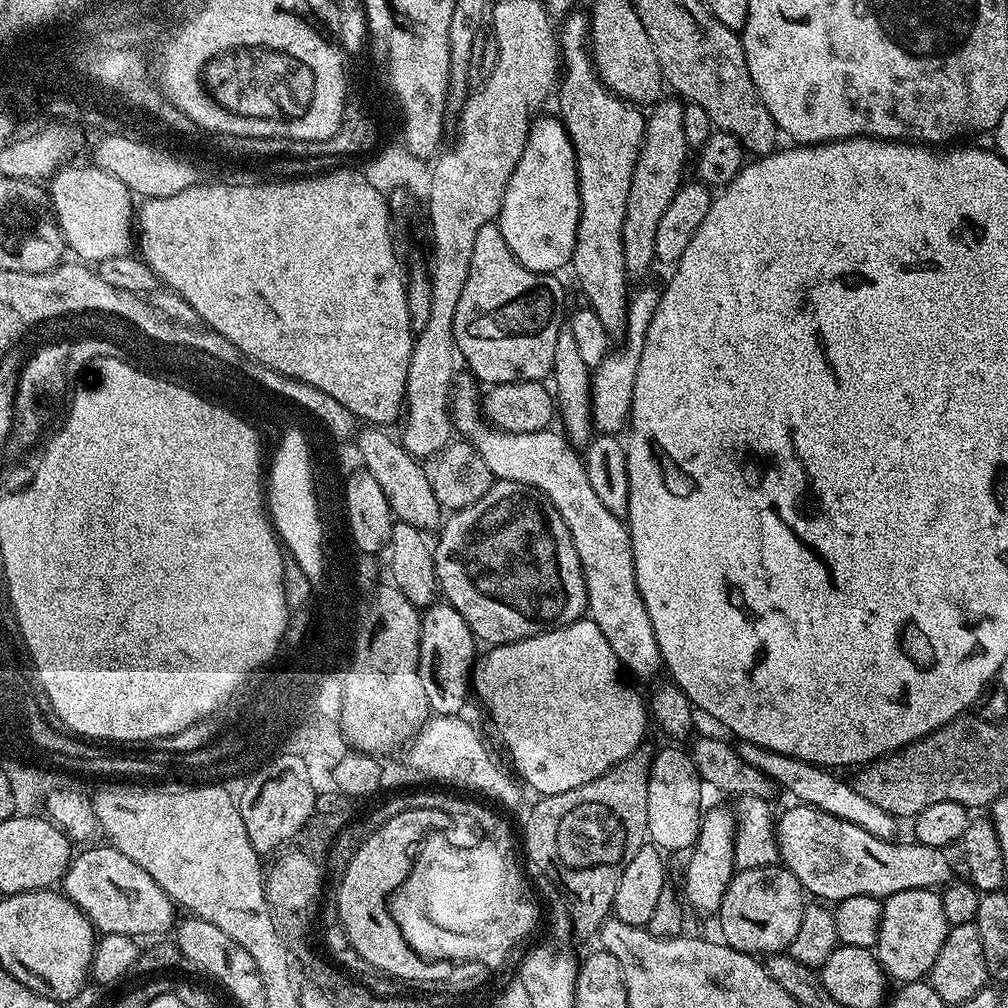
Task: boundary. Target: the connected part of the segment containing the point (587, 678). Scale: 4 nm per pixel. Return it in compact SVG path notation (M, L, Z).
M581 618L513 644L494 644L487 651L474 664L475 695L480 695L485 710L492 715L492 724L512 759L511 771L520 775L536 794L550 796L582 787L641 747L645 701L640 701L639 694L624 684L620 659L591 618Z

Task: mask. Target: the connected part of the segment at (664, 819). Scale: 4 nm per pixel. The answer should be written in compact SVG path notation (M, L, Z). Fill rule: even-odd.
M664 748L657 751L652 757L650 776L648 782L648 793L646 794L646 818L648 819L648 840L655 847L668 852L687 853L692 845L696 843L696 835L700 833L700 788L702 781L698 770L694 766L691 755L680 748Z

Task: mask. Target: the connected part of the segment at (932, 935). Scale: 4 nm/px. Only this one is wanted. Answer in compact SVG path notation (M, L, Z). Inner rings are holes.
M919 888L887 897L880 910L880 929L874 945L880 967L896 982L925 979L934 966L934 958L938 958L938 950L942 950L942 942L946 942L949 927L939 891Z

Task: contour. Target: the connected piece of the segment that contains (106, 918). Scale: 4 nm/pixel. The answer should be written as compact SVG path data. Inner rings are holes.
M103 847L86 849L68 865L62 881L64 895L83 910L84 915L101 933L113 932L141 938L164 932L168 927L171 929L177 909L162 886L158 886L158 882L154 882L154 878L150 878L142 866L126 858L126 854L117 848Z

